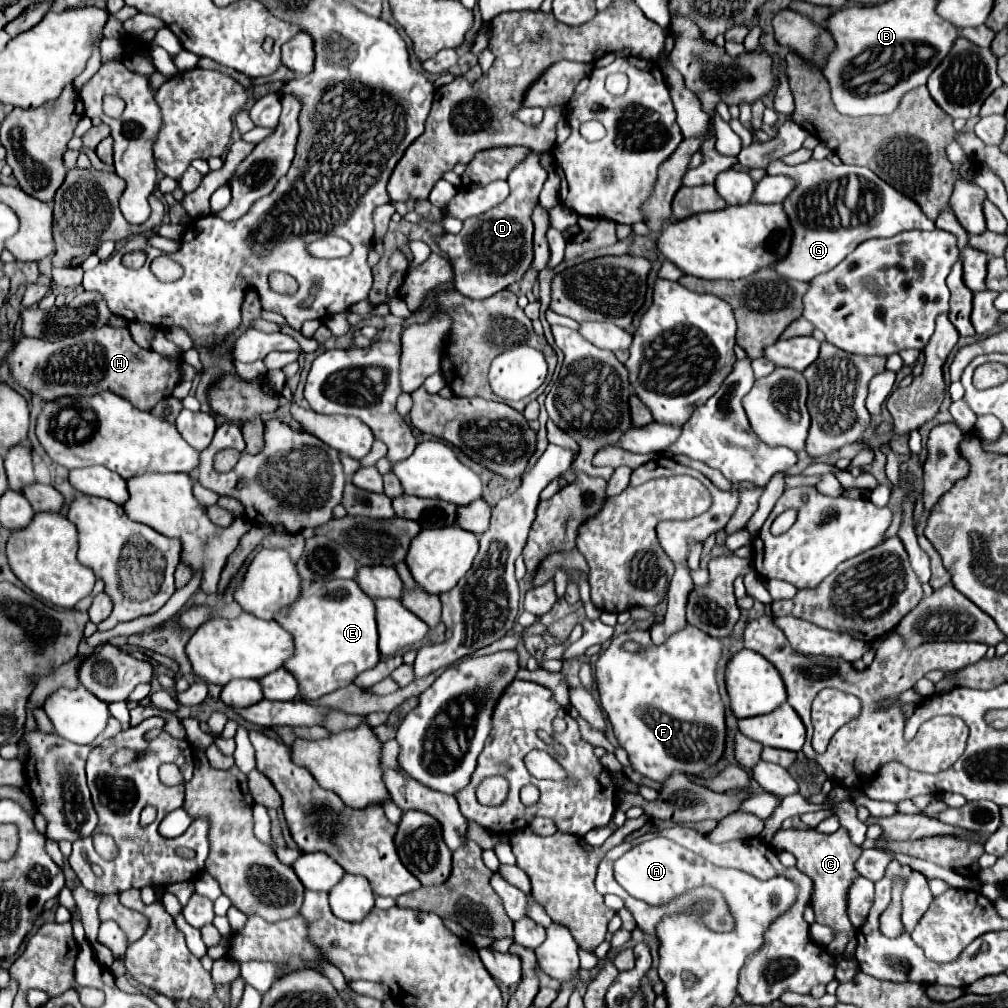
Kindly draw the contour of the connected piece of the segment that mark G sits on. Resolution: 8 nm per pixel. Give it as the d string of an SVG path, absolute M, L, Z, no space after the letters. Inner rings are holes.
M827 158L825 160L809 160L803 164L790 166L780 160L772 161L767 167L769 175L783 174L795 180L795 190L783 200L783 210L787 218L791 218L793 238L791 250L783 262L775 262L771 266L777 274L783 274L791 280L811 282L817 274L833 270L847 254L851 254L861 242L869 238L887 238L895 236L903 230L935 230L935 222L929 220L923 210L919 210L917 202L911 202L905 194L899 194L893 186L883 182L877 174L869 168L861 166L835 166ZM857 174L863 188L863 198L859 198L859 208L853 212L851 218L841 216L839 212L839 186L843 186L845 176Z

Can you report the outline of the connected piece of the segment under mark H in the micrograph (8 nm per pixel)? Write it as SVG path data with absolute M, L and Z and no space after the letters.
M103 326L59 342L23 338L9 352L9 364L17 384L43 400L55 400L69 394L93 396L97 392L111 390L145 412L149 412L161 398L171 396L173 388L181 382L179 360L139 348L127 326Z

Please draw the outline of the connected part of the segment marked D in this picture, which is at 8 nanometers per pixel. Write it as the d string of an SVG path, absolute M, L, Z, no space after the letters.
M533 152L525 162L521 162L509 174L507 182L511 194L499 206L469 218L463 222L459 234L441 234L435 238L437 246L447 254L453 266L453 286L467 298L487 298L499 290L521 282L525 272L533 262L533 222L531 210L533 202L539 198L539 192L547 180L545 168L539 164L537 152Z

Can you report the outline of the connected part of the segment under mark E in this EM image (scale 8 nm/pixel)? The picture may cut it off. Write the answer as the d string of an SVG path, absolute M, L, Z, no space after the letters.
M355 580L313 582L303 586L297 602L279 610L275 622L293 634L295 652L283 666L295 676L303 698L317 700L337 688L345 688L361 672L375 668L379 662L375 604Z

